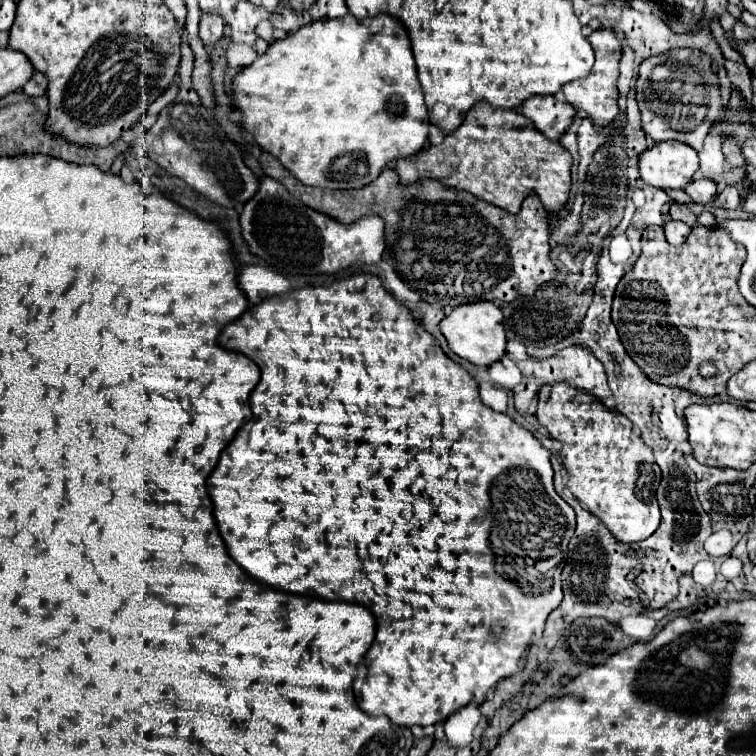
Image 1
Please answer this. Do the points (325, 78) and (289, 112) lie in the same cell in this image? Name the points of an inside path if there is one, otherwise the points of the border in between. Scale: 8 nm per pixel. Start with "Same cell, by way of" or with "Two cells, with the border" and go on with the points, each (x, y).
Same cell, by way of (301, 88)

